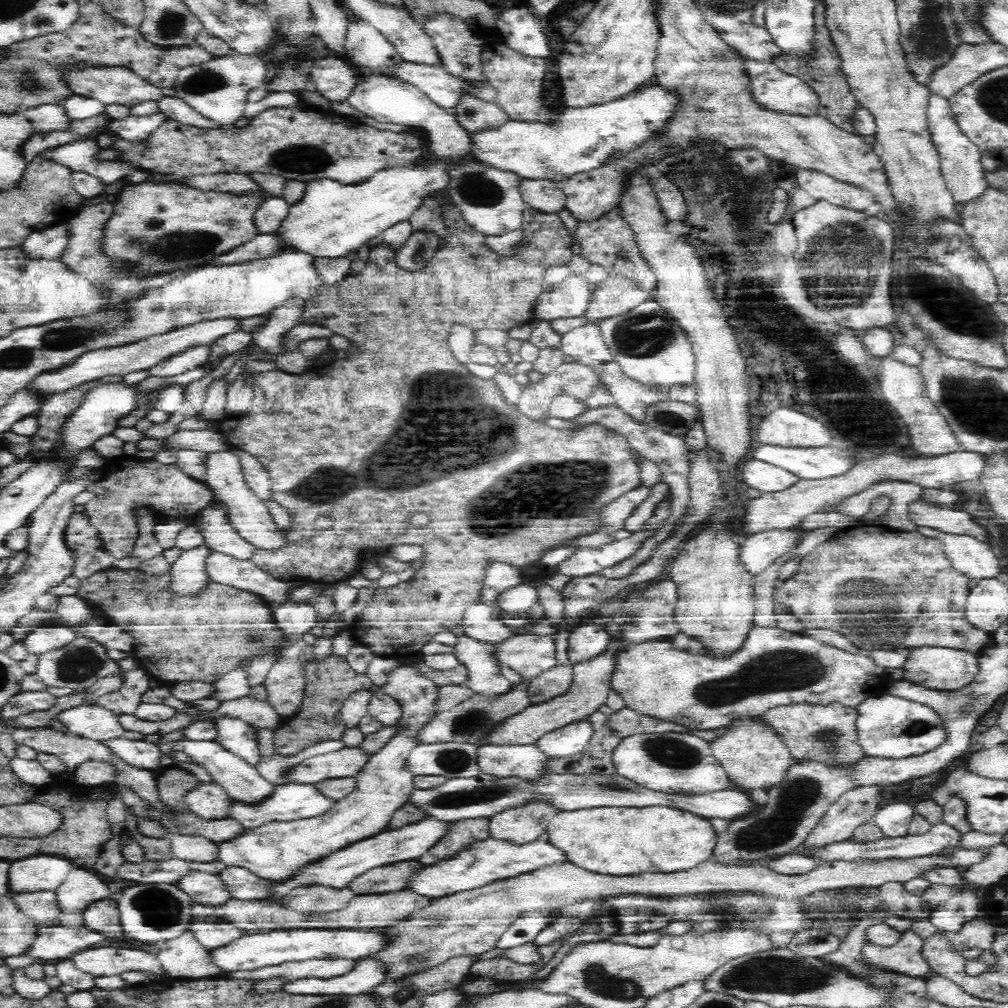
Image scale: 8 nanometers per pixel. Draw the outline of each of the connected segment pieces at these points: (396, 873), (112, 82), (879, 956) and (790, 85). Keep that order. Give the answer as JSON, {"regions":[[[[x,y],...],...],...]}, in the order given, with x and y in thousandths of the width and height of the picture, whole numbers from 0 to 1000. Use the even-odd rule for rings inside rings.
{"regions":[[[[416,853],[376,859],[350,871],[344,880],[354,889],[409,884],[410,871],[419,866],[421,860]]],[[[79,66],[78,70],[69,77],[70,88],[75,94],[94,97],[101,103],[123,103],[127,106],[138,104],[147,100],[157,101],[164,94],[158,85],[153,85],[143,77],[124,67],[113,66],[110,68],[95,66]]],[[[903,923],[898,924],[887,938],[871,938],[859,935],[855,941],[855,953],[865,961],[918,975],[927,970],[927,963],[915,949],[915,930]]],[[[740,59],[749,96],[766,109],[811,113],[813,95],[797,77],[778,71],[768,63]]]]}

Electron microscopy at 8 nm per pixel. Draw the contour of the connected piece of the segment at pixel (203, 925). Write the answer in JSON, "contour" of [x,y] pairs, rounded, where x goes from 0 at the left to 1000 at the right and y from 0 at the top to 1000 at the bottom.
{"contour":[[[195,911],[188,923],[200,938],[208,942],[222,940],[241,928],[230,916],[220,913]]]}

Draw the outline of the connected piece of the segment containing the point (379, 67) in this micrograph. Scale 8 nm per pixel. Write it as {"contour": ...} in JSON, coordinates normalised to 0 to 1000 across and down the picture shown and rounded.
{"contour":[[[354,16],[348,18],[343,44],[348,54],[348,63],[367,69],[370,74],[382,75],[382,68],[398,58],[384,36]]]}

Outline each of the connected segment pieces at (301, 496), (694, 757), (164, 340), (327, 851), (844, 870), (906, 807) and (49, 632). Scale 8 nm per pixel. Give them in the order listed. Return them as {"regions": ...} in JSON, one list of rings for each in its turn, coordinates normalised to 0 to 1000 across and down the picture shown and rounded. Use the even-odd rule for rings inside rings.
{"regions":[[[[443,197],[439,199],[436,214],[440,219],[442,232],[440,232],[440,236],[438,236],[436,246],[427,257],[427,261],[423,263],[423,266],[419,266],[419,268],[403,268],[403,266],[399,266],[392,259],[395,244],[381,242],[378,245],[373,245],[368,249],[362,250],[364,263],[363,267],[358,271],[347,272],[344,276],[341,276],[340,280],[331,283],[317,284],[313,294],[304,299],[304,306],[298,315],[299,320],[323,324],[333,332],[343,335],[343,338],[346,340],[345,347],[333,350],[329,357],[314,360],[298,371],[281,370],[274,367],[252,371],[250,407],[239,412],[230,412],[228,415],[220,418],[216,425],[219,430],[223,430],[230,446],[246,449],[260,459],[260,462],[268,471],[269,494],[276,498],[276,500],[279,500],[284,505],[284,508],[286,508],[286,513],[288,513],[286,522],[277,524],[278,532],[280,532],[281,536],[280,542],[276,542],[276,544],[255,544],[254,542],[254,546],[246,554],[247,558],[250,558],[250,560],[258,563],[266,571],[278,576],[293,575],[332,578],[336,575],[343,575],[352,569],[353,566],[356,566],[358,549],[363,544],[382,546],[386,542],[399,538],[419,543],[420,562],[413,565],[412,571],[387,583],[372,583],[370,594],[365,596],[363,603],[357,608],[357,613],[352,617],[348,617],[344,624],[353,637],[365,642],[367,648],[375,651],[391,652],[396,655],[404,654],[411,649],[417,648],[420,641],[427,637],[431,630],[407,631],[409,627],[401,627],[401,631],[381,631],[381,629],[377,629],[376,624],[379,621],[379,617],[387,621],[387,623],[383,623],[385,627],[399,629],[397,621],[401,621],[401,619],[397,619],[397,616],[393,615],[444,613],[446,617],[452,617],[452,619],[442,621],[442,625],[454,631],[460,630],[461,621],[459,615],[464,607],[464,601],[468,601],[468,598],[476,596],[476,589],[479,587],[478,577],[484,571],[488,559],[509,561],[509,563],[516,567],[516,570],[524,579],[526,577],[540,577],[540,575],[554,570],[554,563],[540,565],[538,552],[542,548],[550,546],[550,544],[561,542],[563,537],[571,536],[576,532],[583,532],[595,526],[598,522],[599,503],[606,501],[618,490],[623,490],[626,486],[637,481],[633,461],[625,453],[625,449],[623,449],[624,440],[617,433],[612,433],[600,427],[597,423],[589,421],[581,422],[579,427],[571,429],[568,427],[551,427],[542,421],[527,419],[512,406],[512,402],[507,402],[501,398],[489,376],[479,376],[467,370],[462,360],[456,360],[450,354],[450,350],[446,348],[446,343],[443,341],[445,333],[444,325],[449,320],[460,320],[472,327],[492,325],[494,327],[505,328],[507,325],[527,321],[531,317],[530,308],[532,300],[534,300],[536,293],[541,290],[539,277],[542,269],[546,264],[563,263],[571,248],[569,235],[563,232],[554,211],[539,211],[525,204],[520,207],[520,220],[534,220],[534,226],[528,228],[528,232],[522,234],[521,240],[523,241],[518,255],[510,256],[498,255],[486,249],[481,239],[482,232],[472,230],[472,227],[469,227],[462,220],[458,209],[448,199]],[[337,466],[347,466],[349,468],[349,478],[343,478]],[[490,470],[494,470],[498,474],[496,476],[498,482],[490,482]],[[407,508],[421,508],[425,512],[425,518],[416,523],[403,521],[401,514]],[[321,513],[326,516],[325,522],[316,521],[317,516]]],[[[639,726],[616,731],[615,736],[609,740],[607,757],[609,757],[611,767],[616,768],[617,771],[625,772],[629,776],[635,776],[637,780],[643,780],[645,784],[691,788],[719,784],[723,780],[724,773],[708,750],[704,735],[698,734],[686,726]]],[[[212,317],[210,319],[194,321],[194,323],[175,326],[172,329],[163,331],[163,333],[153,333],[149,336],[135,339],[135,341],[89,349],[89,351],[85,351],[85,353],[82,353],[79,357],[75,357],[73,361],[66,363],[64,366],[41,371],[30,382],[31,385],[43,387],[43,389],[59,390],[81,380],[118,377],[124,374],[125,371],[146,368],[148,365],[153,365],[162,359],[179,353],[179,351],[190,349],[192,345],[206,345],[216,335],[231,328],[236,328],[234,317]]],[[[397,659],[388,667],[385,679],[379,683],[397,699],[397,712],[391,718],[393,726],[374,746],[368,748],[367,756],[352,771],[354,776],[349,788],[341,792],[329,807],[304,813],[265,816],[256,823],[228,835],[217,836],[218,855],[227,860],[240,860],[258,871],[277,876],[299,868],[308,858],[328,851],[328,847],[344,842],[354,835],[376,830],[389,822],[389,813],[395,804],[409,797],[410,774],[413,769],[404,762],[409,744],[419,738],[417,727],[433,712],[436,681],[413,668],[409,662]]],[[[953,842],[943,851],[938,852],[933,848],[923,848],[902,852],[887,853],[858,853],[858,854],[827,854],[824,856],[813,855],[813,861],[802,867],[781,868],[774,867],[760,860],[730,860],[730,858],[716,858],[716,856],[702,853],[693,857],[687,863],[677,863],[671,867],[629,867],[629,869],[605,869],[605,867],[591,867],[583,865],[580,861],[563,855],[544,861],[537,861],[524,867],[517,867],[510,871],[488,875],[480,881],[468,883],[431,892],[426,899],[412,905],[406,912],[400,913],[384,923],[392,925],[394,930],[390,936],[379,944],[370,946],[368,949],[379,950],[388,954],[386,968],[399,968],[405,964],[417,964],[423,960],[429,960],[452,946],[476,946],[484,940],[492,938],[492,933],[500,925],[508,913],[514,911],[514,907],[522,903],[550,902],[563,898],[579,895],[582,892],[603,892],[613,887],[655,887],[655,888],[694,888],[716,883],[734,883],[756,885],[768,888],[772,892],[791,894],[806,887],[810,883],[836,881],[839,879],[873,880],[877,875],[892,873],[899,875],[903,871],[911,870],[911,867],[919,865],[923,857],[931,859],[946,859],[955,857],[962,859],[978,847],[978,842]]],[[[883,796],[875,798],[865,815],[881,830],[900,828],[900,824],[909,809],[908,801],[903,796]]],[[[52,620],[35,623],[24,635],[30,649],[40,650],[50,645],[59,644],[71,639],[77,633],[75,627],[67,622]]]]}

